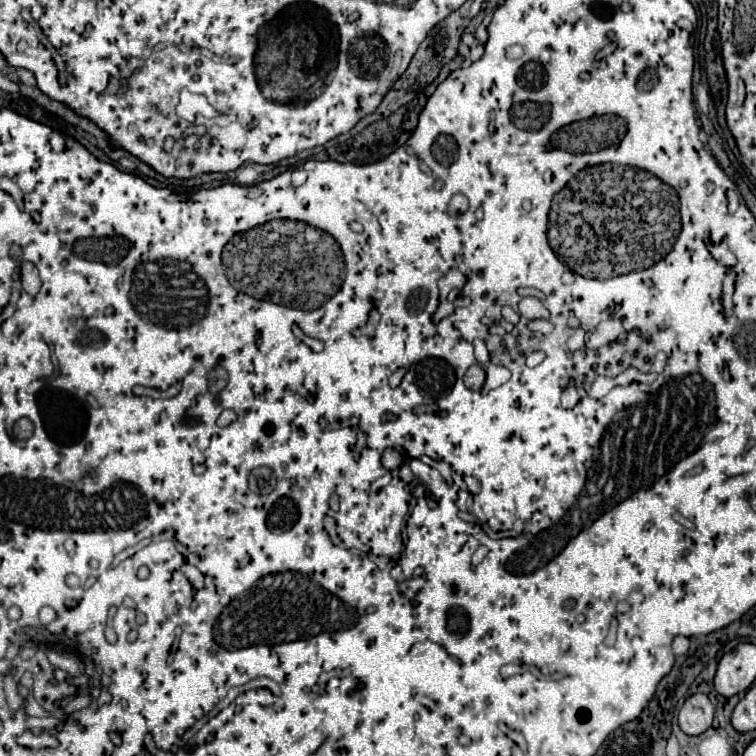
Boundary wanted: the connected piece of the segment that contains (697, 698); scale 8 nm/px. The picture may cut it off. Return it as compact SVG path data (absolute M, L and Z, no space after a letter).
M692 694L690 698L686 698L684 706L678 712L678 724L682 732L690 736L698 736L710 728L712 716L714 716L714 706L708 700L708 696Z

